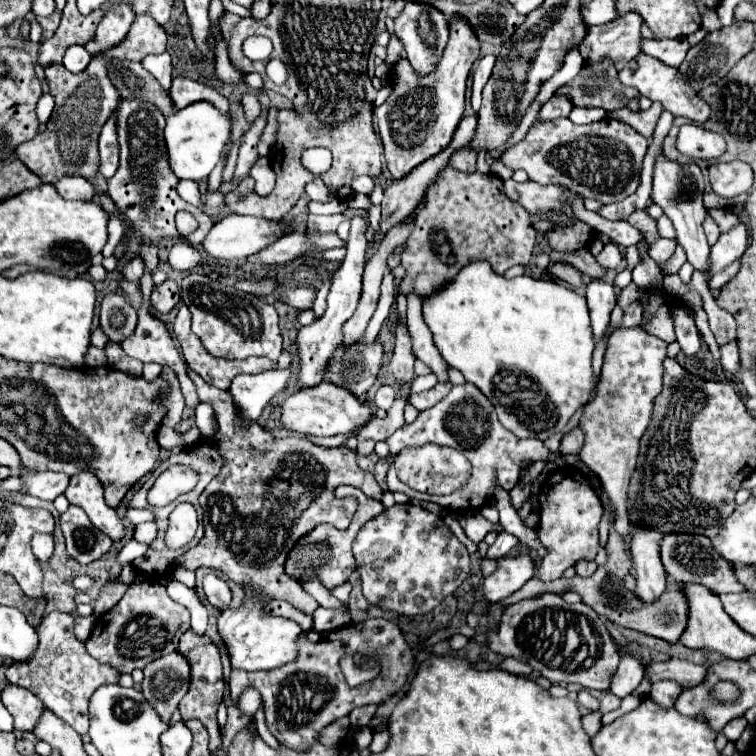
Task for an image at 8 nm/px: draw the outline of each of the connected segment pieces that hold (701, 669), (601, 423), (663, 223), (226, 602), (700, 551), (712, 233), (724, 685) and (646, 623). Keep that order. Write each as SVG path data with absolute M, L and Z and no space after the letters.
M670 658L666 662L654 662L648 668L648 678L652 682L674 680L684 690L688 690L688 688L696 688L698 684L702 684L708 678L708 666L692 664L692 662L680 660L680 658Z
M618 328L610 334L608 348L604 354L602 376L596 398L586 404L580 418L580 426L586 434L580 450L580 460L600 478L602 488L614 506L614 530L626 536L630 530L628 520L628 484L636 468L638 442L648 428L652 416L654 398L662 388L662 360L666 358L666 342L658 336L648 334L644 328Z
M662 216L656 222L658 222L658 230L660 230L662 238L676 238L676 230L674 230L674 226L672 226L668 216Z
M208 574L204 576L204 594L208 598L208 602L216 608L216 610L228 610L230 604L232 604L232 594L230 594L230 588L228 584L214 576L214 574Z
M672 532L662 538L660 544L660 556L666 574L676 582L694 582L710 588L714 594L728 594L728 592L742 592L744 586L736 580L732 572L732 564L724 560L712 546L710 538L698 536L698 534L682 534Z
M710 218L710 220L704 220L704 232L706 232L706 238L708 238L708 244L714 246L718 236L720 236L720 230L718 230L718 224Z
M720 682L714 690L714 698L718 698L720 702L732 702L738 696L738 686L732 682Z
M610 532L610 540L608 540L608 562L604 566L598 566L598 570L590 576L590 578L580 578L580 576L574 576L574 578L558 578L558 580L552 580L552 582L542 582L540 578L530 578L518 592L514 592L512 596L508 596L508 600L504 600L502 604L504 606L510 606L514 602L520 602L524 598L532 598L540 592L550 592L550 594L560 594L564 588L580 594L582 602L586 606L590 606L596 614L600 614L602 618L618 624L618 626L624 626L624 628L632 628L632 630L638 630L638 632L644 632L644 634L650 634L650 636L656 636L656 638L662 638L662 640L668 640L668 642L676 642L680 638L680 634L684 632L686 628L686 618L688 618L688 606L686 606L686 600L682 596L680 590L666 590L666 596L660 596L658 600L654 600L652 604L640 600L638 596L634 596L634 592L626 590L622 584L624 584L624 576L628 574L630 570L630 554L624 550L624 540L620 536L616 536L616 532Z

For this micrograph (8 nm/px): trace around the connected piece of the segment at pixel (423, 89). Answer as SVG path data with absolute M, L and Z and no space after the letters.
M452 16L450 20L450 40L442 52L440 62L430 74L420 76L414 72L406 58L400 58L390 72L392 94L388 100L374 110L378 120L378 132L386 150L388 170L394 178L406 176L414 166L422 164L426 158L442 152L464 114L464 92L466 80L474 60L480 56L480 40L474 26L464 16Z

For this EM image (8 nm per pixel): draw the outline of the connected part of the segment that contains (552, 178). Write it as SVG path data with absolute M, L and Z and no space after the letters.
M556 118L548 122L536 120L524 140L502 152L500 162L512 170L524 170L538 184L562 184L584 198L612 204L638 188L638 172L646 150L648 140L626 122L604 118L578 126L570 118Z

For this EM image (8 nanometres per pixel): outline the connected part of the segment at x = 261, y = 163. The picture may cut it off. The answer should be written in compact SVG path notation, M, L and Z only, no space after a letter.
M260 158L250 172L252 172L252 178L256 180L256 186L254 186L256 194L270 194L274 188L276 176L274 176L274 170L270 168L268 158Z

